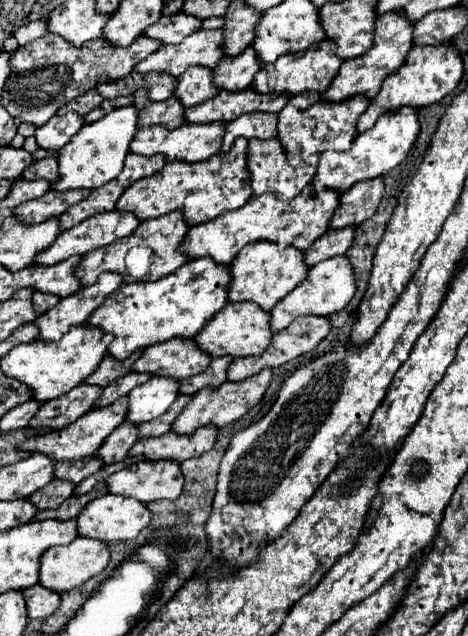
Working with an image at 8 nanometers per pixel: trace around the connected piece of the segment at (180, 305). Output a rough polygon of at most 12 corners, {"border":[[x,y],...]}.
{"border":[[191,260],[123,284],[85,324],[125,360],[193,338],[225,306],[227,266]]}

